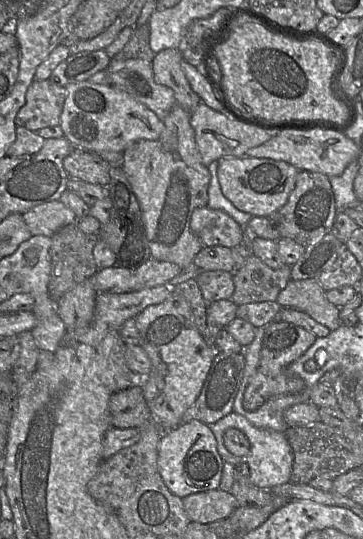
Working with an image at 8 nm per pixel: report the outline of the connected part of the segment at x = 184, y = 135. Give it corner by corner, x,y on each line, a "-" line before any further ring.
164,49
152,60
154,79
171,88
175,106
164,119
164,130
157,140
139,140
125,149
122,171
127,177
141,207
151,257
158,261
190,268
203,245
190,228
193,211
208,202
210,172
202,162
190,123
191,113
201,103
182,69
179,49

